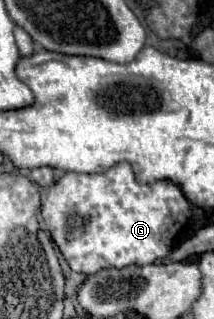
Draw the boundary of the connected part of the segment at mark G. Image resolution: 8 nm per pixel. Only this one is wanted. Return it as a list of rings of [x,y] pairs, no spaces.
[[[117,163],[105,173],[65,173],[47,193],[43,203],[45,225],[63,253],[69,267],[83,275],[95,275],[105,267],[129,267],[129,265],[149,265],[163,259],[175,241],[175,223],[177,233],[183,229],[191,217],[191,203],[183,191],[171,181],[157,181],[153,185],[143,185],[135,181],[135,173],[129,163]]]

